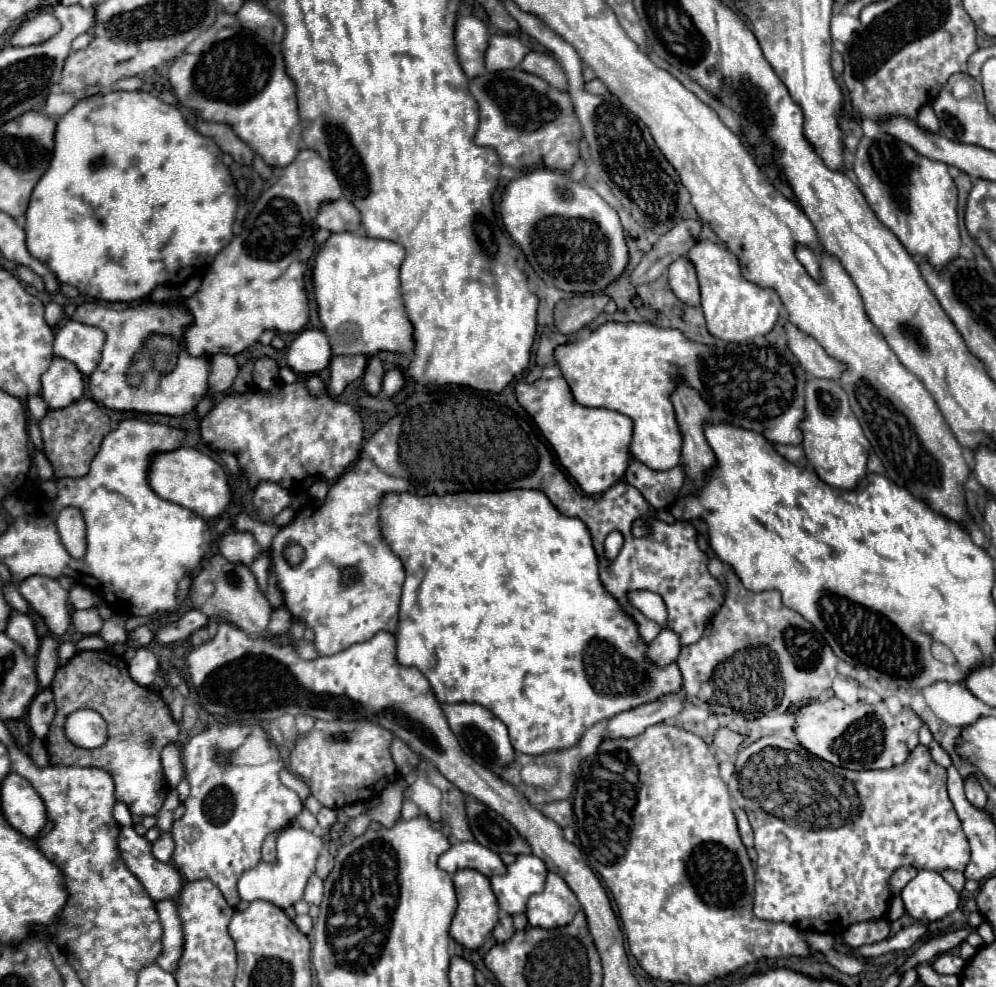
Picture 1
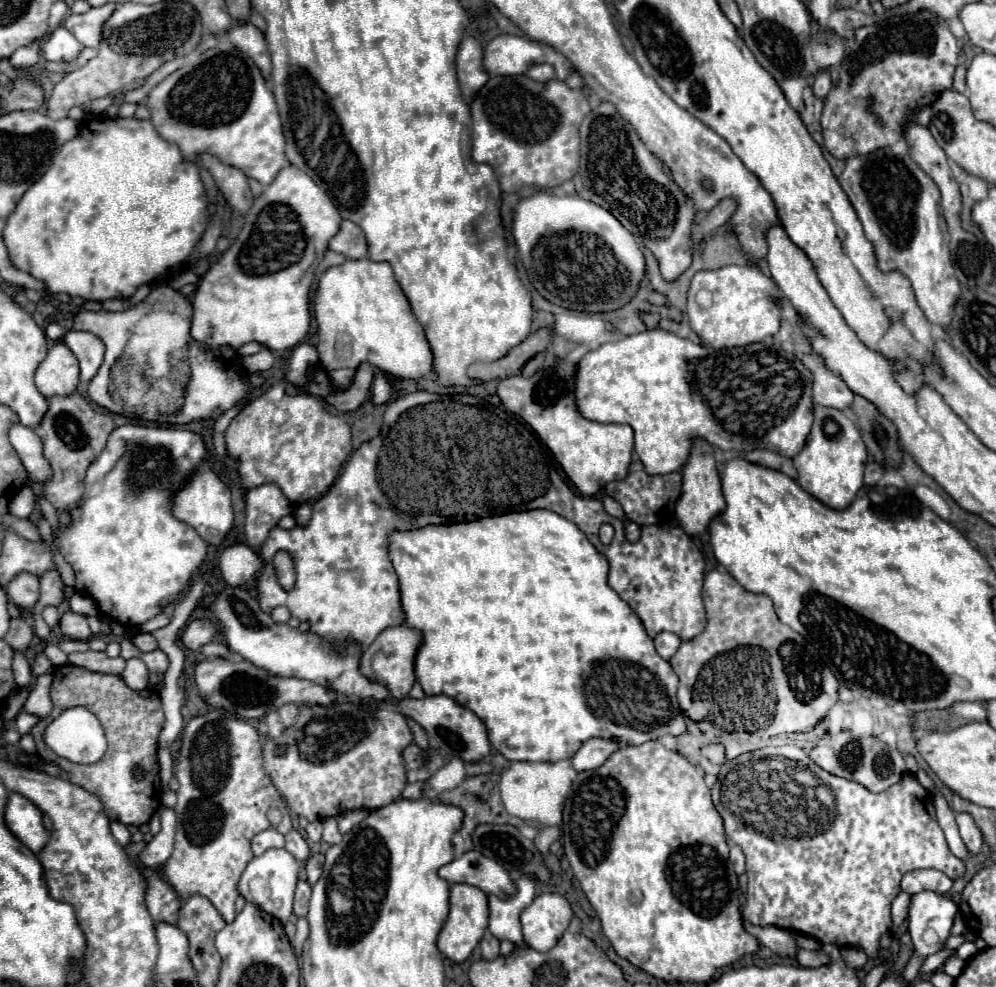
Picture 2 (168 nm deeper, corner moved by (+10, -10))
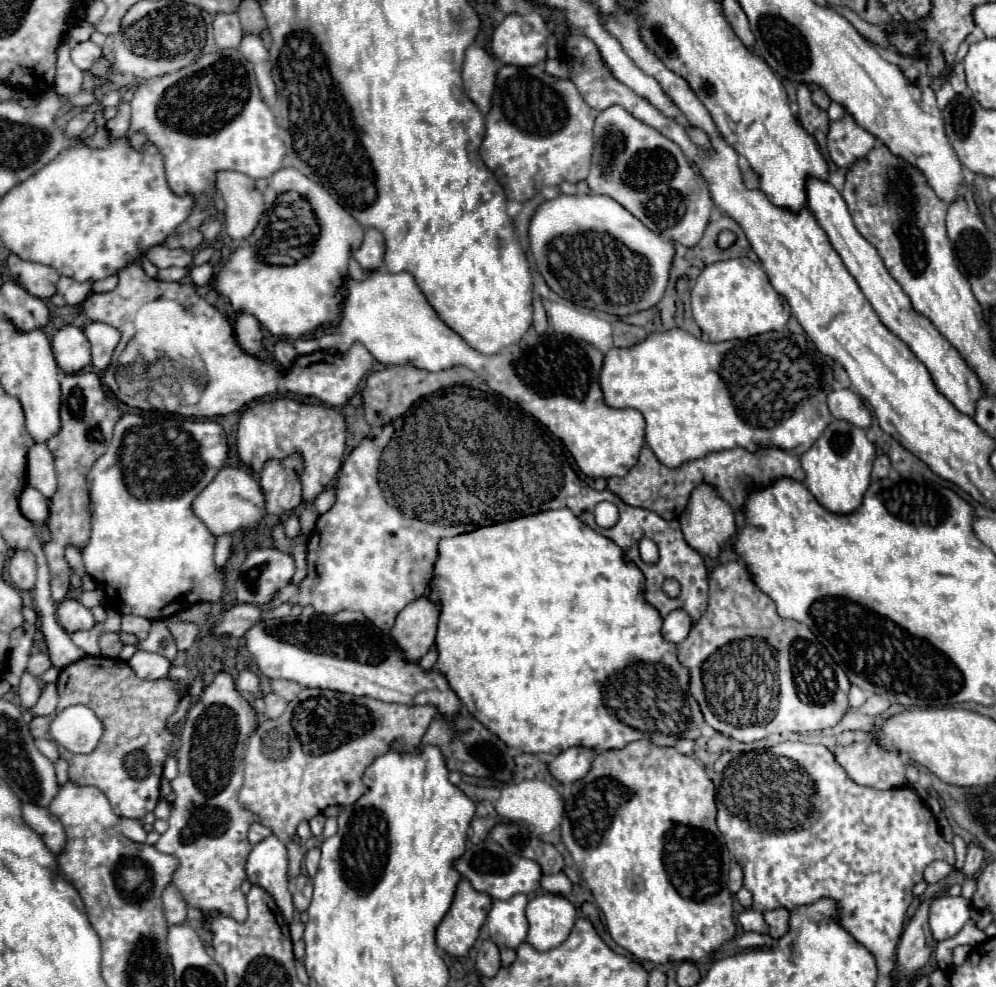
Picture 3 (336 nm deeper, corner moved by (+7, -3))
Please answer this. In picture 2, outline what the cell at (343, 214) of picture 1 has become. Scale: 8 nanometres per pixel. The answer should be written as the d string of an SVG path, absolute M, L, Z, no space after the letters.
M345 220L341 224L341 232L337 232L337 236L329 242L329 248L333 252L343 254L349 260L367 258L367 240L365 240L365 234L363 234L363 230L357 224L353 224L349 220Z

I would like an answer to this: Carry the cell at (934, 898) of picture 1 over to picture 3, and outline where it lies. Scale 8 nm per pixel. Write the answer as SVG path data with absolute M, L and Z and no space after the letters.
M942 895L930 903L930 933L934 941L954 937L970 919L970 901L964 897Z

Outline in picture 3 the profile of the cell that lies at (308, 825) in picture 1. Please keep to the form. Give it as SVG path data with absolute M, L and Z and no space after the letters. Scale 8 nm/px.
M294 839L288 841L286 847L288 847L288 861L290 861L290 877L296 877L300 873L300 865L302 865L304 853L302 853L300 845Z

